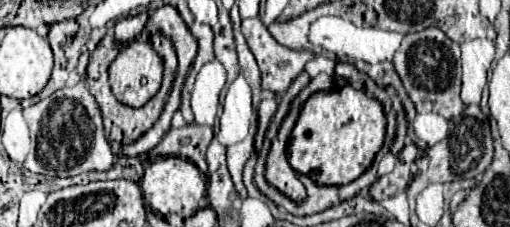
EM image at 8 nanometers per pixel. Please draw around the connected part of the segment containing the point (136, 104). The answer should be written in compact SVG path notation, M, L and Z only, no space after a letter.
M134 40L128 46L124 46L122 52L118 54L118 58L110 64L110 86L112 86L112 92L118 98L118 102L122 102L130 108L140 108L148 100L152 100L162 84L162 66L164 66L162 58L156 54L156 50L152 48L150 42Z

